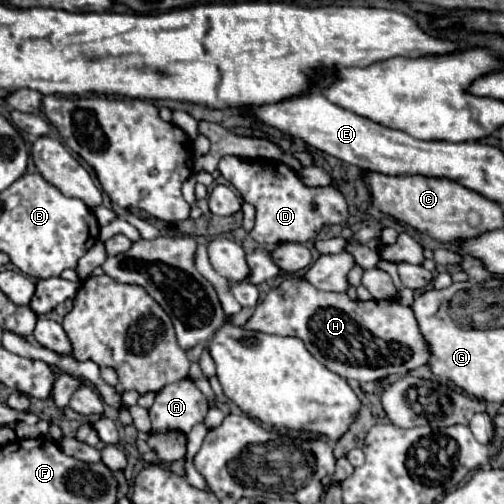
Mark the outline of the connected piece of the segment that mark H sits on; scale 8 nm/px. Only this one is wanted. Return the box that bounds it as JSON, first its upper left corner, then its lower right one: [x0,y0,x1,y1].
[243,277,429,383]

